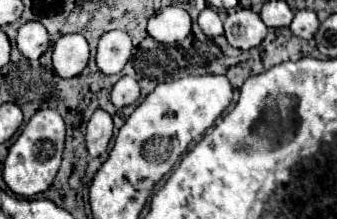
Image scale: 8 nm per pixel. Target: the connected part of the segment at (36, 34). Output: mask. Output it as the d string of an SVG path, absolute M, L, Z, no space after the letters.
M40 22L22 24L18 28L16 46L28 60L38 60L50 46L50 38L48 38L46 28Z

